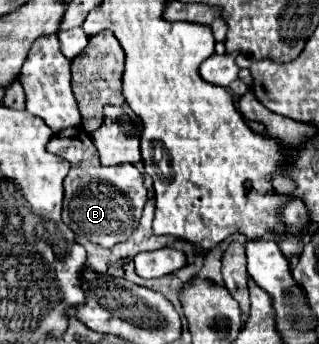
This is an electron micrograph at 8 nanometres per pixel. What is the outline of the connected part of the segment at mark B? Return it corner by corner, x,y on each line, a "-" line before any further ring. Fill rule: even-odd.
70,128
54,134
46,144
46,150
58,154
70,162
70,172
64,184
64,224
70,226
78,236
88,236
94,244
104,248
112,248
118,244
118,236
122,226
128,222
128,214
142,214
146,204
146,186
142,172
132,164
122,166
102,166
98,158
98,150
92,144
92,138
84,128

